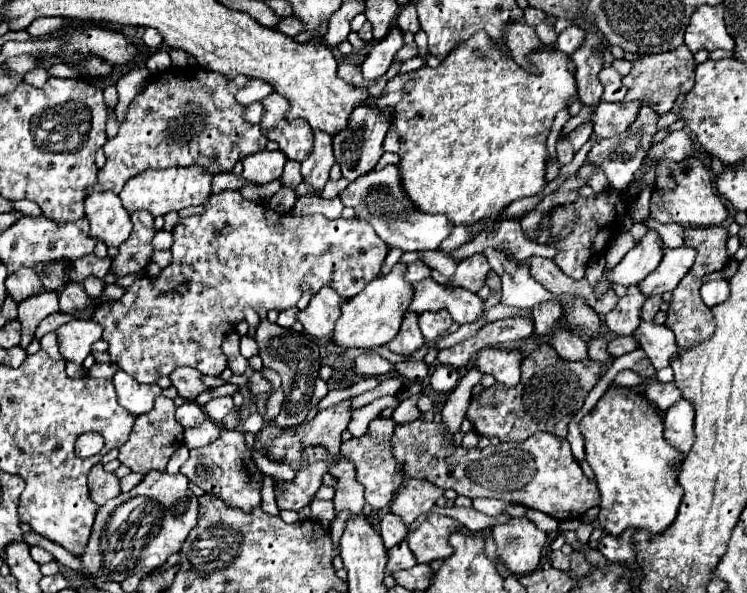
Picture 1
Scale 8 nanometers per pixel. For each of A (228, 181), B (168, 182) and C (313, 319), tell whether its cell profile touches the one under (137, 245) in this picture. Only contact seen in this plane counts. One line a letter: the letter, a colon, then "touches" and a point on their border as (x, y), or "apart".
A: apart
B: touches (144, 210)
C: apart

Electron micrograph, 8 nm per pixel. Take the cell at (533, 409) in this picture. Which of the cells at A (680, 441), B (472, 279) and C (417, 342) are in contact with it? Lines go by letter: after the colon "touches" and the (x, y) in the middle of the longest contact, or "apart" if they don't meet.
A: apart
B: apart
C: apart

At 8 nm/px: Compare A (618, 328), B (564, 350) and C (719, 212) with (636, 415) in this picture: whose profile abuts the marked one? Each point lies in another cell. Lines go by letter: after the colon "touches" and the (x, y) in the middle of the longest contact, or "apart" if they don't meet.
A: apart
B: apart
C: apart

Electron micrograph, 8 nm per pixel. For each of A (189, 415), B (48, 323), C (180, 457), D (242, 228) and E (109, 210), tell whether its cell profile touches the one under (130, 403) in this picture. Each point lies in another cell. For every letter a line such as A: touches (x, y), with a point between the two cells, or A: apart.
A: apart
B: apart
C: apart
D: touches (135, 379)
E: apart

